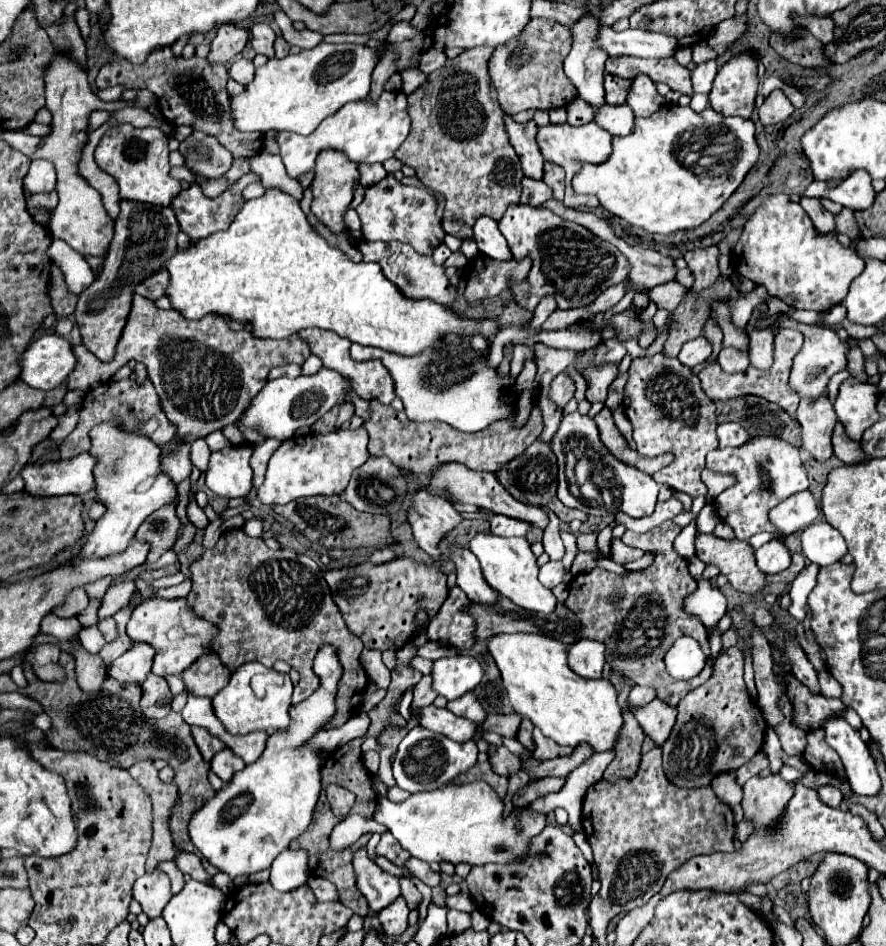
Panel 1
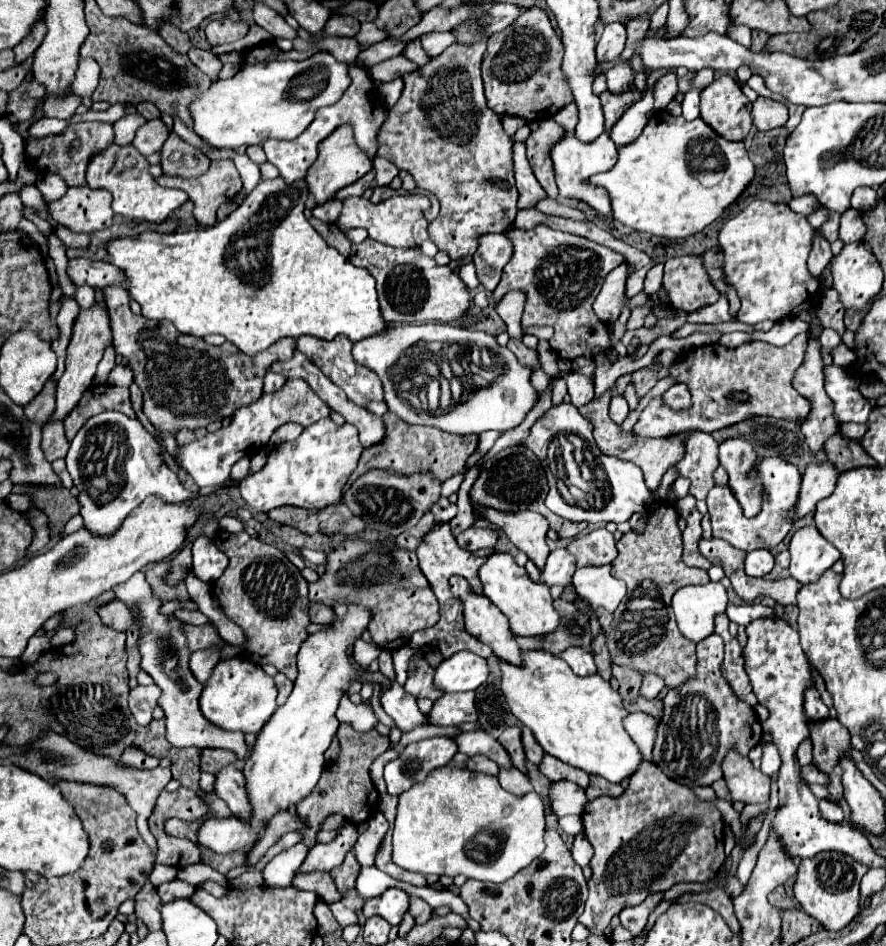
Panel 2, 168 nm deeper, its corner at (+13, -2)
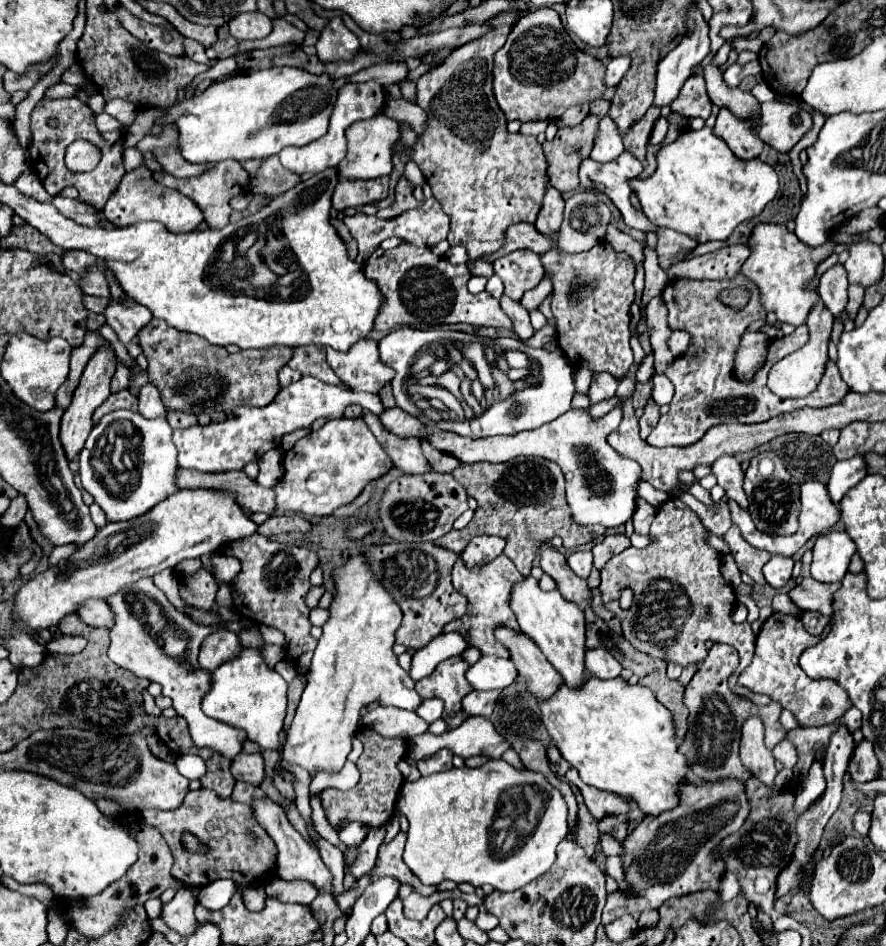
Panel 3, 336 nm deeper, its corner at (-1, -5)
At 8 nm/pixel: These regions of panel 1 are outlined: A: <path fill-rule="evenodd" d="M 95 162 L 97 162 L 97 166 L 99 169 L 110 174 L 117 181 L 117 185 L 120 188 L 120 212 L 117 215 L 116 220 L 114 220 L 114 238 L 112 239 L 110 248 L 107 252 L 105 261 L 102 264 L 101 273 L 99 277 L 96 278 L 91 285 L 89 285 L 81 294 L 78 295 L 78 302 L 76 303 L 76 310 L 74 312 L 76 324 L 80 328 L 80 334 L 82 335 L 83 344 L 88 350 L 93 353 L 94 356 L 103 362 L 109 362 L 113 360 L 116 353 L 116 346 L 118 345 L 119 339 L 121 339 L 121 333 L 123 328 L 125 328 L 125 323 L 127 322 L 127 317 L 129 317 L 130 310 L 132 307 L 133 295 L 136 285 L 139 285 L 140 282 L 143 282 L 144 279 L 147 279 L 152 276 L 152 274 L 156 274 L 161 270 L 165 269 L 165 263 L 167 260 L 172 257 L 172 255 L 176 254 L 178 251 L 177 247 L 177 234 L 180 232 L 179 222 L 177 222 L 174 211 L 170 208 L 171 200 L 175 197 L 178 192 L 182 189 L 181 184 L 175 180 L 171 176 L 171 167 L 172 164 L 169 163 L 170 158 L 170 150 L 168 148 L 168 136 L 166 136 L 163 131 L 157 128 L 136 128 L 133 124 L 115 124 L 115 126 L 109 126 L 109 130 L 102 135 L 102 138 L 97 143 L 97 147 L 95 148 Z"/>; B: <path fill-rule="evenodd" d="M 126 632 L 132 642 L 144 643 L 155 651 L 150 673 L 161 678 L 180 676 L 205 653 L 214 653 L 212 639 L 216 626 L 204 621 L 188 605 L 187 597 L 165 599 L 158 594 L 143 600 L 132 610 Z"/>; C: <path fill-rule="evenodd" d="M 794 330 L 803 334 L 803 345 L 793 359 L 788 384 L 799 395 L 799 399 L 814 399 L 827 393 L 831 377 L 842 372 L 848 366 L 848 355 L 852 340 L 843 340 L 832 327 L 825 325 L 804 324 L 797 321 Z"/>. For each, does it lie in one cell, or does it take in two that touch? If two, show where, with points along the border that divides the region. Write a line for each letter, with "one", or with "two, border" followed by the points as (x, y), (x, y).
A: two, border (121, 199), (145, 201), (169, 206)
B: one
C: one

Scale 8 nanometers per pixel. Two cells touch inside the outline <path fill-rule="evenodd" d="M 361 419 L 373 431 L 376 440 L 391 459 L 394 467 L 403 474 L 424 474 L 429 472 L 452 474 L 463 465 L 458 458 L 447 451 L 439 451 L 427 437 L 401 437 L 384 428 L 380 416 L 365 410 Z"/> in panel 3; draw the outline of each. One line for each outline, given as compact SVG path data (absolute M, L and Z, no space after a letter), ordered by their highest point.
M365 410L361 419L366 426L373 431L376 440L380 442L382 449L391 459L394 467L403 474L424 474L431 472L428 461L425 460L421 450L419 438L414 436L401 437L392 434L384 428L380 416Z
M427 437L419 438L421 450L425 460L428 461L431 467L431 472L452 474L453 471L463 465L458 458L447 451L439 451L439 448L432 445Z

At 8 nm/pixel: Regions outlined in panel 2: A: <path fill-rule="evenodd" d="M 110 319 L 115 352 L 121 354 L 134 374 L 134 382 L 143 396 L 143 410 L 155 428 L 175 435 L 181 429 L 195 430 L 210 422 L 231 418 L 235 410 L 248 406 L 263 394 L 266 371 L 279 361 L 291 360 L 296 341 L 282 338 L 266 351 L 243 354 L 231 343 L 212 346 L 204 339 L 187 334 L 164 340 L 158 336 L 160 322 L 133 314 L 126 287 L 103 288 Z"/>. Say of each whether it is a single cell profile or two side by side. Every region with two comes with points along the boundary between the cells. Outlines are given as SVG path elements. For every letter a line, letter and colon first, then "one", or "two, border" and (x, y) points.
A: one

